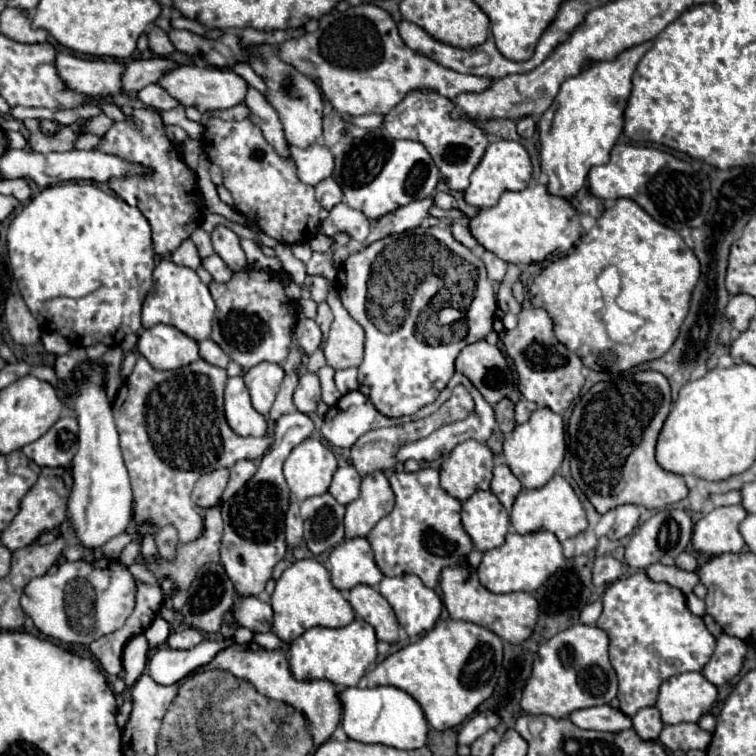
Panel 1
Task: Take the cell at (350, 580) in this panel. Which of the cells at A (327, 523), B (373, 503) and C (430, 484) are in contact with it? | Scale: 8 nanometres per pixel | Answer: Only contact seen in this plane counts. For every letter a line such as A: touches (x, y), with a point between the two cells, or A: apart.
A: touches (335, 546)
B: touches (355, 537)
C: touches (373, 557)

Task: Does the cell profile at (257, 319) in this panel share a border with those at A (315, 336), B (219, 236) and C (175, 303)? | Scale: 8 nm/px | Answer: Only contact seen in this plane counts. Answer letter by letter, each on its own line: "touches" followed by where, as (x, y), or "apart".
A: touches (295, 327)
B: touches (241, 269)
C: touches (213, 300)

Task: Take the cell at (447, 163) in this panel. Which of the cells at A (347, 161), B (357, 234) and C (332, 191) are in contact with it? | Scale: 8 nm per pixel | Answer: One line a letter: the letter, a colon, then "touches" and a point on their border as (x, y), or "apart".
A: touches (414, 140)
B: apart
C: apart

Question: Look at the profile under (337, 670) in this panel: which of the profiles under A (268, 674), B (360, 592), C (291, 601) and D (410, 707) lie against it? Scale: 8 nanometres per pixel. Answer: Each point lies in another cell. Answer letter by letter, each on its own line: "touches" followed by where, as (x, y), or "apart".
A: touches (307, 679)
B: touches (370, 625)
C: touches (322, 626)
D: touches (347, 687)

